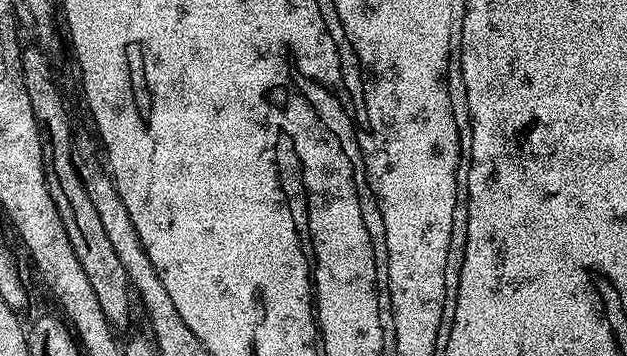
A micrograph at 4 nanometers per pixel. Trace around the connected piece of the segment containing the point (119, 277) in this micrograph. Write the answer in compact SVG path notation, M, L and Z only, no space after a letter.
M29 49L22 50L22 70L24 71L24 87L28 91L28 103L32 103L32 115L38 120L38 134L42 144L42 166L46 172L46 186L52 195L52 203L56 203L56 211L64 223L64 231L68 231L68 243L72 243L72 251L76 251L76 259L80 259L80 267L88 274L92 282L92 291L96 291L96 299L100 302L100 308L109 319L115 330L122 331L122 328L130 321L130 297L132 301L132 290L130 280L116 256L116 250L108 240L103 224L100 223L100 215L96 212L96 206L92 199L88 199L88 191L84 191L84 183L78 178L78 168L74 166L74 154L72 152L72 132L70 133L70 119L66 115L66 105L62 102L62 95L58 91L58 85L54 82L54 73L50 70L50 63L43 50Z

